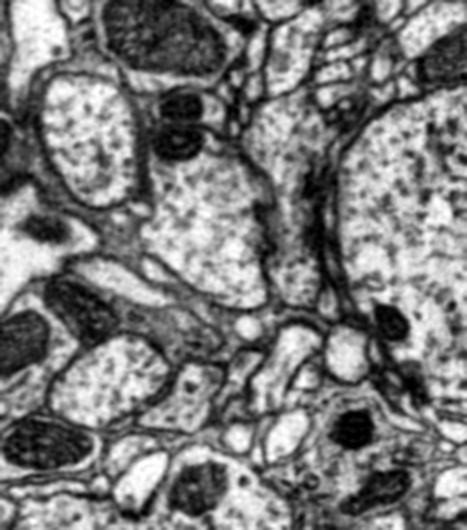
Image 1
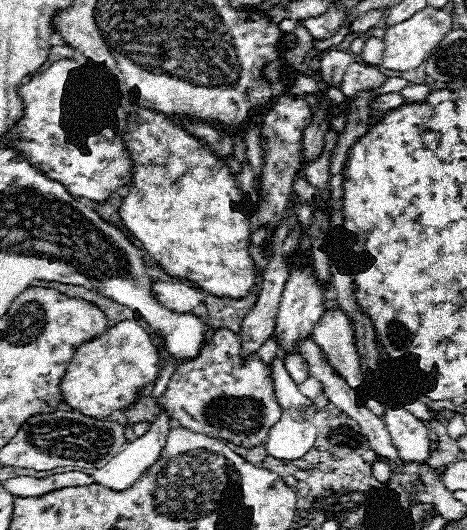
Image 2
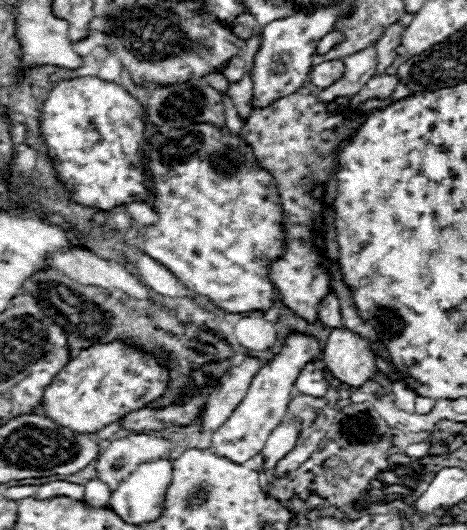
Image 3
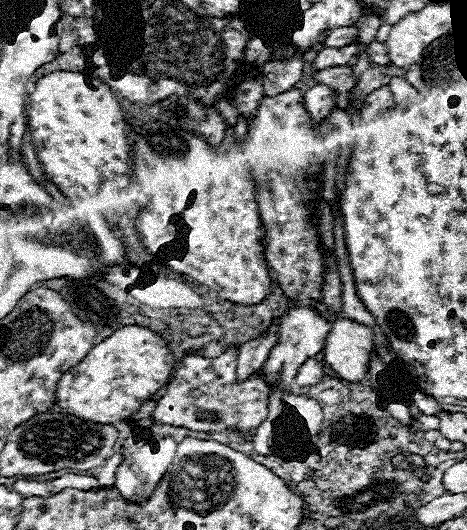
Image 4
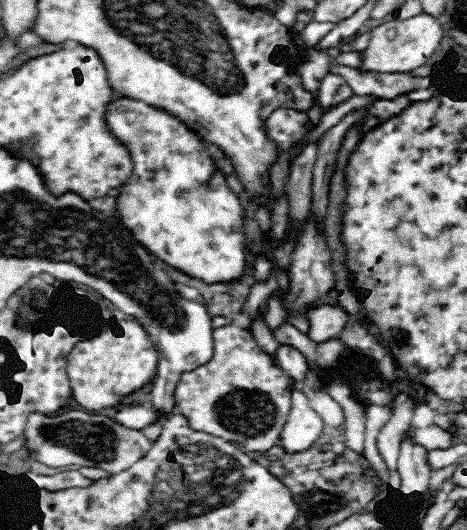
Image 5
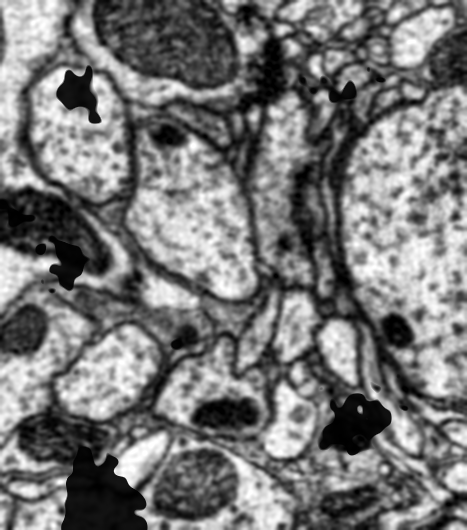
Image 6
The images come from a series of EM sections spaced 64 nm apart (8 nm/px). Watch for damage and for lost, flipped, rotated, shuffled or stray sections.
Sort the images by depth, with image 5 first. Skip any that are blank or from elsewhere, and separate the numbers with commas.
5, 2, 6, 4, 1, 3

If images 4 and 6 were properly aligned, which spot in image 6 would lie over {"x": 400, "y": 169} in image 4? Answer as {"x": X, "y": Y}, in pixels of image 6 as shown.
{"x": 394, "y": 171}

